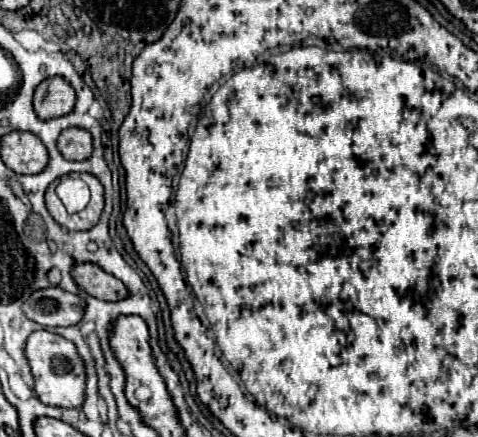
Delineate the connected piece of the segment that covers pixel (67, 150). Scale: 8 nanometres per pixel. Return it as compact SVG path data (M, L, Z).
M69 127L65 129L59 139L57 139L57 147L61 151L61 155L69 161L83 161L91 155L93 143L91 143L91 135L85 129L79 127Z

